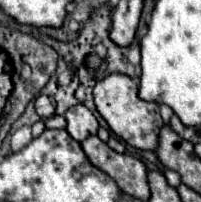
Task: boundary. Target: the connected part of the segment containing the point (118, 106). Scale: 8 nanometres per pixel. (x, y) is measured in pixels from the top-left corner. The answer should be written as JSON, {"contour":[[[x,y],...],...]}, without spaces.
{"contour":[[[112,73],[104,79],[100,79],[94,87],[94,101],[98,113],[104,117],[112,133],[116,133],[120,139],[124,139],[128,145],[138,149],[150,149],[154,151],[158,147],[158,133],[164,125],[160,117],[160,105],[148,103],[138,97],[138,85],[132,77],[122,73]]]}

